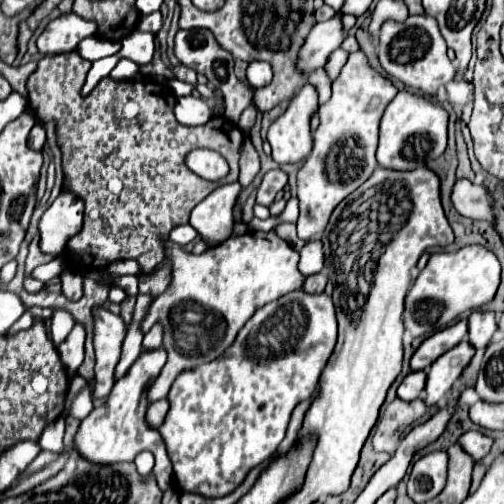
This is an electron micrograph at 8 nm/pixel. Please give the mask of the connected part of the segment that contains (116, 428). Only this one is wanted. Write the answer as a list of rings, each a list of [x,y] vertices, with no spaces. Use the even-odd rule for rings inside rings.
[[[154,350],[144,352],[140,358],[132,364],[128,374],[114,384],[114,390],[106,398],[106,404],[100,408],[94,408],[80,424],[78,434],[74,438],[74,448],[90,462],[98,464],[110,464],[110,462],[132,462],[134,456],[142,450],[152,452],[155,458],[153,475],[158,486],[163,492],[173,487],[174,473],[170,456],[166,452],[166,444],[156,428],[150,428],[146,422],[146,410],[150,406],[148,398],[140,398],[148,392],[150,384],[158,378],[166,364],[166,352]]]

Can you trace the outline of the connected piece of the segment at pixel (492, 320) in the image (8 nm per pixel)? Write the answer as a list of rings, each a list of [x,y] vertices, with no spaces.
[[[476,310],[468,318],[468,328],[470,328],[470,342],[476,348],[486,348],[498,330],[496,314],[488,310]]]

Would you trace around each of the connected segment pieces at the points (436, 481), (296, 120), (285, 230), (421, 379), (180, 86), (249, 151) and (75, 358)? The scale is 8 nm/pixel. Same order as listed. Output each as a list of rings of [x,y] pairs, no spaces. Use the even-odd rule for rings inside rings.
[[[434,450],[422,456],[408,476],[408,496],[414,502],[436,498],[446,486],[448,478],[448,452]]]
[[[304,84],[294,98],[290,100],[286,112],[270,126],[268,130],[268,142],[272,146],[272,158],[278,164],[286,164],[286,162],[300,162],[302,158],[306,158],[312,150],[312,136],[310,136],[310,118],[318,112],[318,92],[312,84]]]
[[[280,224],[275,228],[276,234],[290,244],[297,252],[306,244],[305,241],[300,240],[296,233],[296,224]]]
[[[410,372],[398,388],[398,398],[410,402],[420,396],[424,386],[426,386],[426,372]]]
[[[173,78],[168,81],[170,89],[176,95],[177,97],[179,96],[188,96],[191,94],[191,91],[196,88],[196,86],[193,86],[191,84],[182,82],[178,80],[177,78]]]
[[[250,138],[244,140],[240,154],[242,154],[240,184],[242,184],[242,186],[248,186],[248,184],[254,180],[254,176],[258,174],[258,170],[260,170],[260,160],[258,160],[258,154],[256,154],[256,150],[254,150],[254,146],[252,146],[252,142],[250,142]]]
[[[76,324],[72,328],[72,334],[68,334],[68,338],[58,346],[60,360],[62,360],[62,364],[64,364],[69,376],[77,373],[77,369],[84,360],[84,338],[86,338],[84,326]]]

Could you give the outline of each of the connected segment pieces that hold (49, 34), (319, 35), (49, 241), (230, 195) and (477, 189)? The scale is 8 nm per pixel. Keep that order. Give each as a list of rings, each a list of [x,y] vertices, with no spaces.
[[[68,12],[50,20],[44,32],[38,36],[38,50],[42,54],[58,54],[70,52],[78,46],[80,40],[92,36],[96,26],[92,22],[84,22],[78,14]]]
[[[332,16],[330,20],[318,22],[310,36],[306,38],[300,56],[298,56],[298,68],[302,72],[312,72],[328,62],[328,56],[342,46],[346,38],[346,30],[342,24],[342,18]]]
[[[60,192],[52,206],[42,214],[40,230],[40,250],[44,254],[60,256],[66,242],[82,228],[82,200],[70,192]]]
[[[238,182],[218,186],[190,214],[190,224],[208,244],[224,242],[234,226],[234,204],[242,186]]]
[[[456,180],[452,190],[452,204],[464,218],[484,220],[496,226],[496,214],[492,206],[492,196],[486,186],[478,186],[470,180]]]

